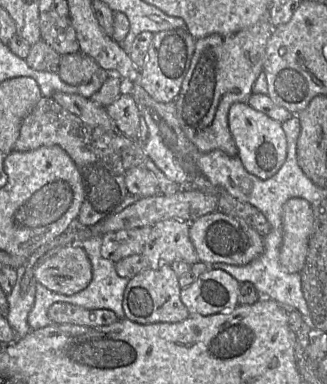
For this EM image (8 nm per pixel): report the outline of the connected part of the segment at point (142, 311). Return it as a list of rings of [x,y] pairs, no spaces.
[[[171,264],[159,269],[147,269],[129,279],[123,295],[125,318],[138,324],[175,323],[187,319],[190,313],[180,298],[179,277],[172,270]]]

